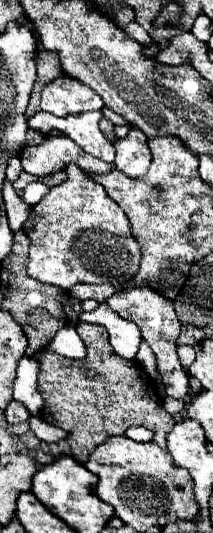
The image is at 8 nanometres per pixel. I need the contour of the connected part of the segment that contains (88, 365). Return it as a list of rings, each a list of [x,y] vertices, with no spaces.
[[[77,324],[77,334],[81,336],[87,356],[83,360],[71,360],[57,354],[41,356],[39,372],[39,392],[45,400],[41,418],[67,434],[71,454],[77,462],[85,464],[89,454],[109,440],[111,436],[125,436],[129,428],[143,426],[153,432],[153,442],[167,450],[167,434],[175,426],[171,414],[165,412],[163,398],[153,380],[141,370],[133,360],[119,358],[109,344],[105,326],[97,324]]]

